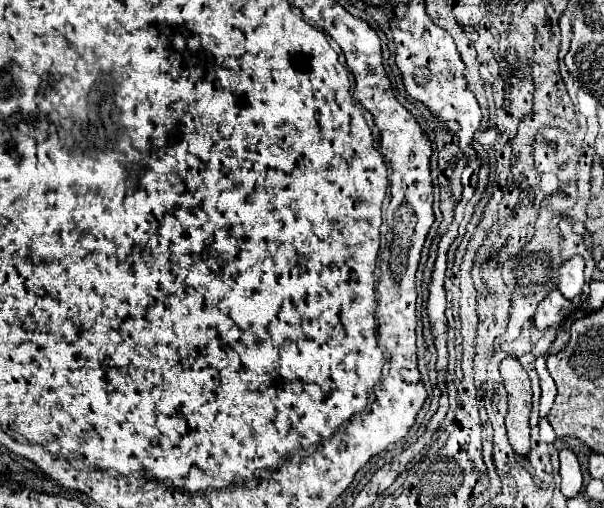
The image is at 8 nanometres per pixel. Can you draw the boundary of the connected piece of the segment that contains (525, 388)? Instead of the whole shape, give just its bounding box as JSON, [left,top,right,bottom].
[500,358,532,454]

